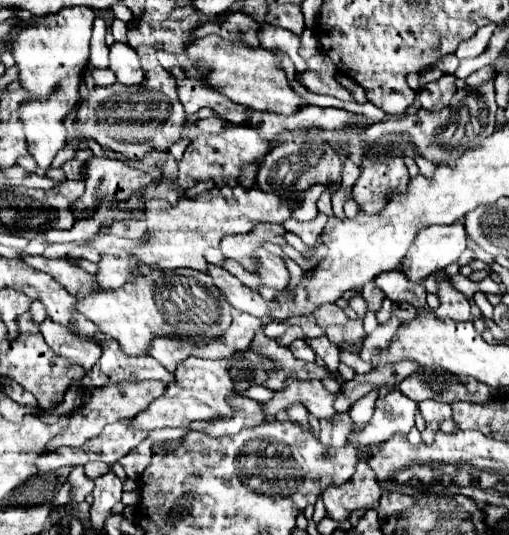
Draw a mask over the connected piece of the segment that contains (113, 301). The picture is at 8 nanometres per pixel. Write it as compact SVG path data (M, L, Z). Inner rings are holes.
M136 278L132 282L126 282L122 288L92 294L88 300L78 302L76 308L80 308L80 312L84 312L84 316L98 326L96 338L114 338L120 342L124 354L146 356L150 354L150 344L154 338L168 336L168 324L162 318L164 314L156 308L152 286L154 282L148 278Z

